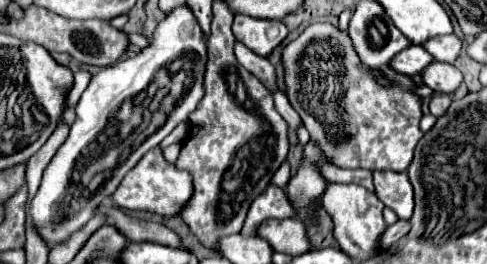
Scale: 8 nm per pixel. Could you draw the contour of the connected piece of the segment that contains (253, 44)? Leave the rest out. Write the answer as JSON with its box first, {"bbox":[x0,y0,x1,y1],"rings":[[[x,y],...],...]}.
{"bbox":[232,17,288,57],"rings":[[[234,17],[232,31],[236,41],[244,43],[250,51],[254,51],[260,57],[268,57],[272,49],[278,47],[288,35],[284,23],[254,17]]]}

